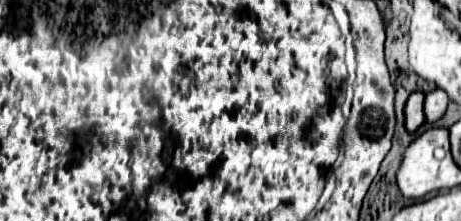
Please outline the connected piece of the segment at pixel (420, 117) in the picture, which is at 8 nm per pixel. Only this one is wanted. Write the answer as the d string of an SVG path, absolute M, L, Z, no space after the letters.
M414 92L414 96L408 98L404 112L406 112L406 130L416 132L426 120L424 118L424 94Z

